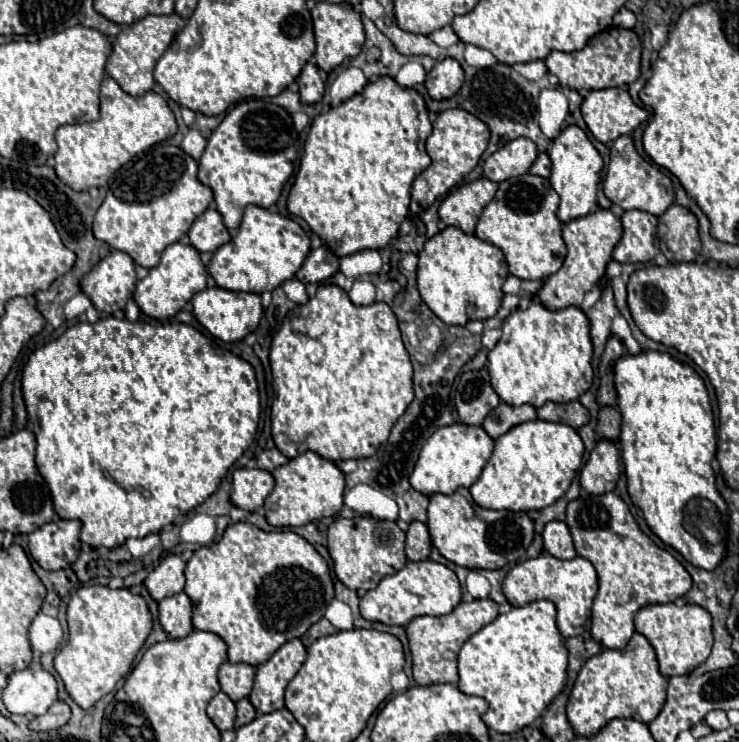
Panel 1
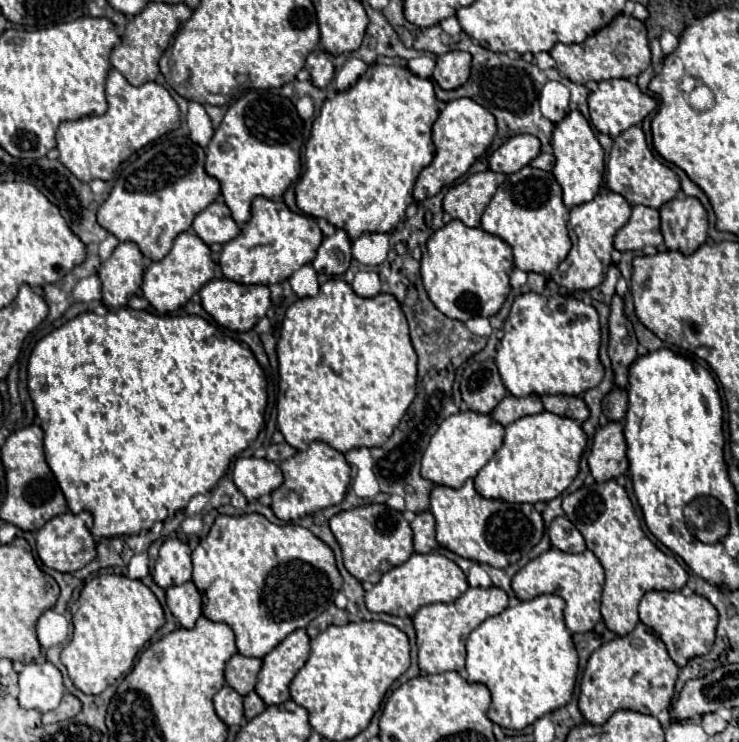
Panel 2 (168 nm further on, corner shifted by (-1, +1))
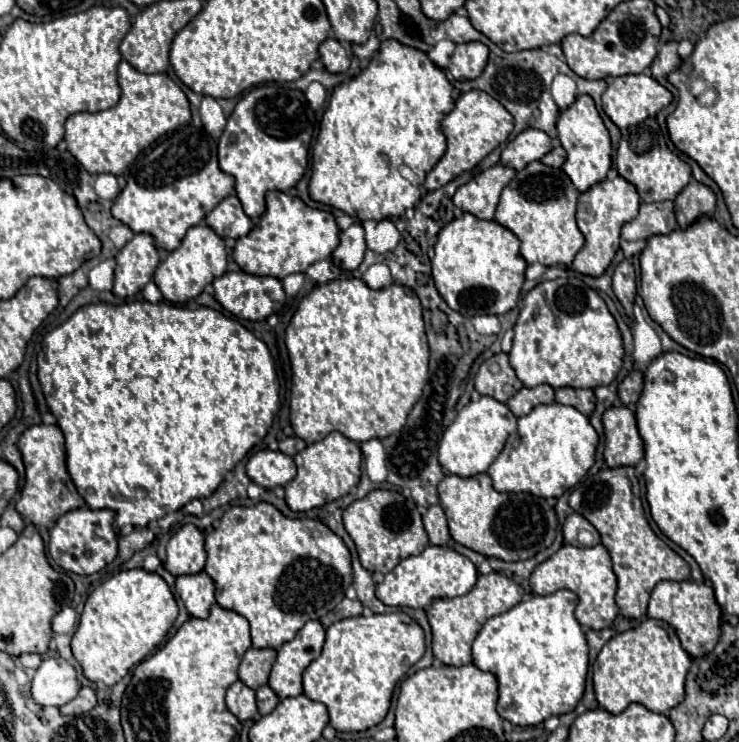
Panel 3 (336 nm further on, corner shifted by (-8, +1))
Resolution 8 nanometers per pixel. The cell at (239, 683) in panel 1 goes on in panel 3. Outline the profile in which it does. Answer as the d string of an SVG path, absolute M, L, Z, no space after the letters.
M248 649L238 669L240 681L244 681L244 685L248 685L250 689L266 685L274 659L276 659L274 649Z

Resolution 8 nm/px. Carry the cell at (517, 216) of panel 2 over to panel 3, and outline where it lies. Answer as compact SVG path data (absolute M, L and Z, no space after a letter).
M532 161L528 167L518 171L516 177L504 187L494 221L510 229L520 239L520 253L528 265L570 265L574 255L584 245L584 237L576 227L578 195L578 189L572 185L570 177L562 169Z

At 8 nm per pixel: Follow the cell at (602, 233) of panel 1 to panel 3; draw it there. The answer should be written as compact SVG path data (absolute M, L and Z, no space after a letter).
M616 177L614 181L600 181L598 185L590 187L588 191L584 191L578 197L578 229L582 231L586 243L584 247L578 251L578 255L572 261L572 269L582 273L582 275L590 275L590 277L600 277L608 265L612 263L618 247L620 247L620 229L624 223L632 221L632 217L636 217L640 207L640 195L636 191L636 187L632 183L628 183L622 177Z

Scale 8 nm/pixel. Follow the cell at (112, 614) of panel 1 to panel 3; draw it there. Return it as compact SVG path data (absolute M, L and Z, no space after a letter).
M144 569L120 571L98 585L86 599L78 629L72 637L72 653L86 679L92 683L116 685L162 643L176 617L178 605L162 577Z

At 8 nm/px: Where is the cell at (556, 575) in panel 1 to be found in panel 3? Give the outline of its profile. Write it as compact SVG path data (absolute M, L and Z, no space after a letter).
M562 545L550 559L540 563L530 575L530 587L536 595L550 595L558 589L568 589L578 595L576 619L582 627L590 629L606 629L612 625L618 615L618 607L614 603L616 593L616 575L612 571L612 559L604 545L596 547L574 547Z

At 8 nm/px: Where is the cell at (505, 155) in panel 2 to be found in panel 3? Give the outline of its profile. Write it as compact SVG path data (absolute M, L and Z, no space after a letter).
M526 129L516 139L508 141L502 151L500 165L510 169L524 169L528 163L542 159L552 149L550 137L538 129Z

